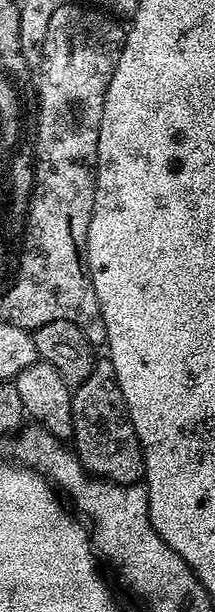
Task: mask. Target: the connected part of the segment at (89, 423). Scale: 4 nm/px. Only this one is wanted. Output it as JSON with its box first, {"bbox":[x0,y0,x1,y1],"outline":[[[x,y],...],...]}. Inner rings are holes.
{"bbox":[71,359,145,486],"outline":[[[96,359],[93,374],[89,374],[89,378],[85,378],[85,382],[77,385],[71,396],[73,420],[71,440],[73,441],[73,451],[79,457],[79,463],[87,472],[98,479],[110,480],[111,483],[120,486],[139,484],[145,476],[143,447],[135,433],[125,398],[121,394],[121,386],[117,382],[117,370],[113,370],[110,359]]]}

